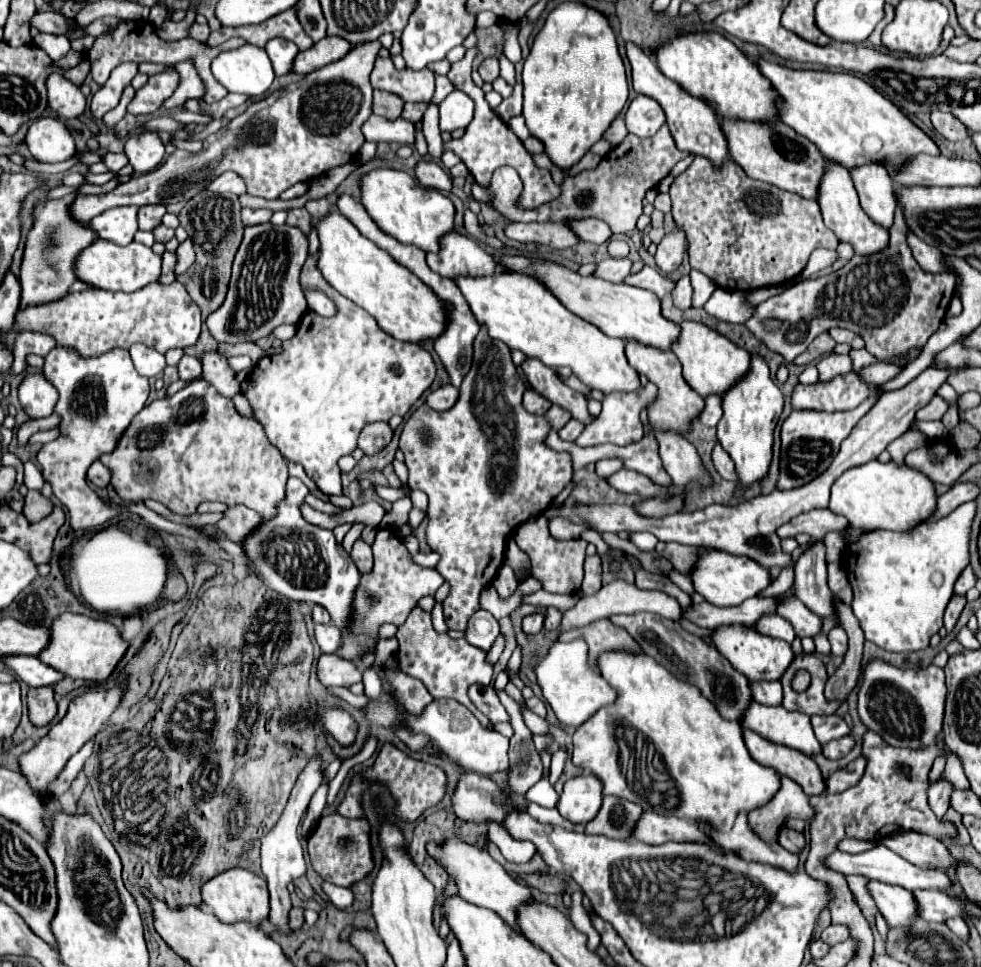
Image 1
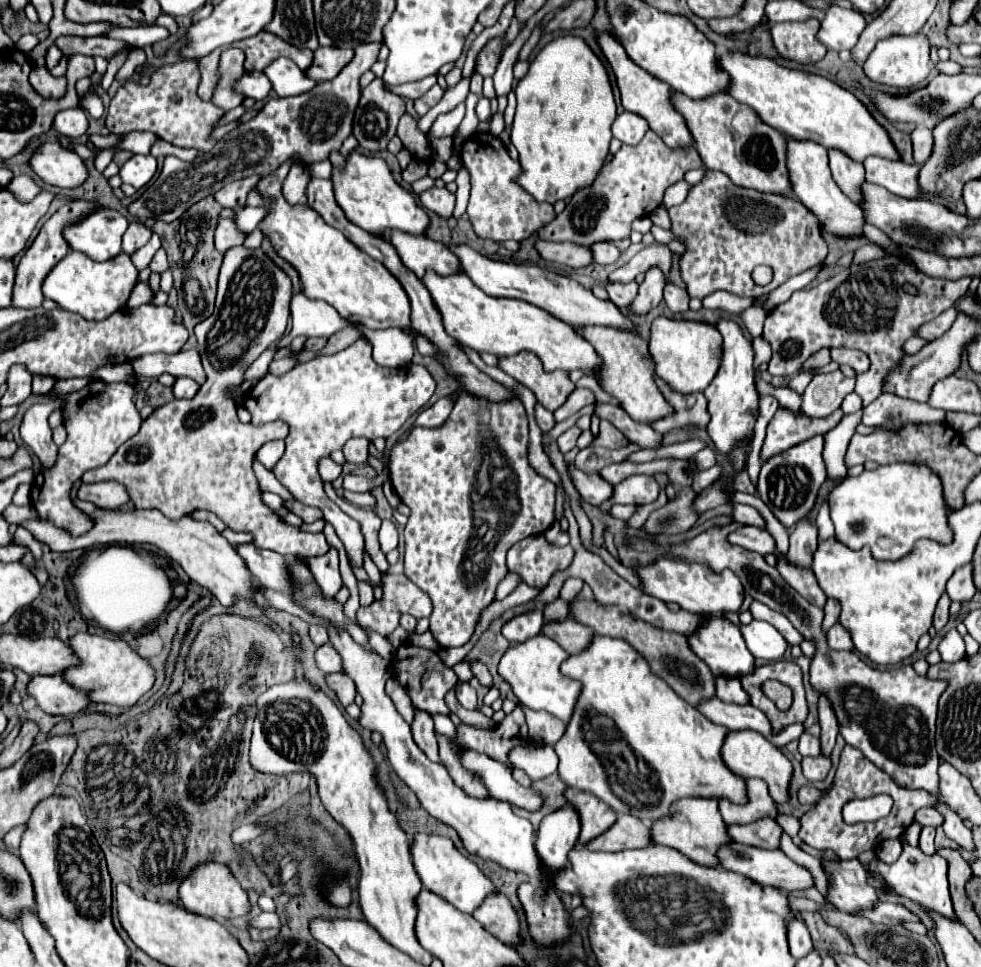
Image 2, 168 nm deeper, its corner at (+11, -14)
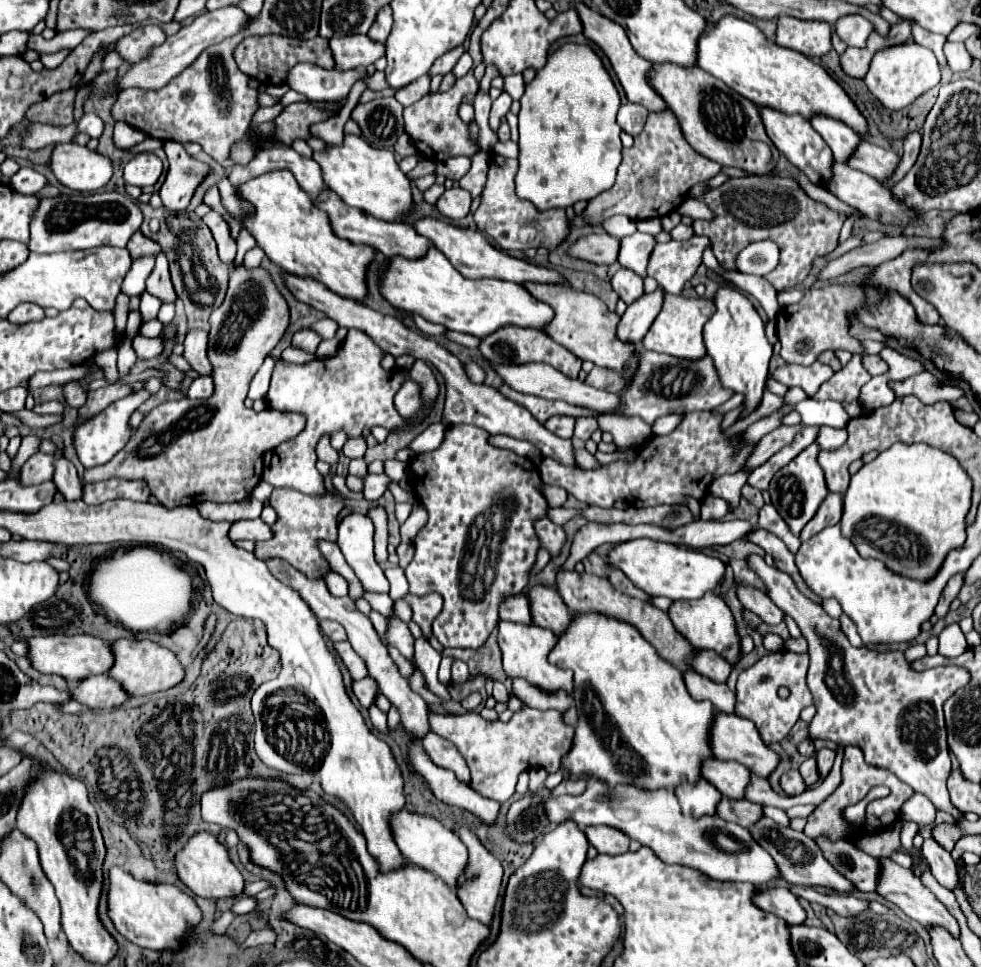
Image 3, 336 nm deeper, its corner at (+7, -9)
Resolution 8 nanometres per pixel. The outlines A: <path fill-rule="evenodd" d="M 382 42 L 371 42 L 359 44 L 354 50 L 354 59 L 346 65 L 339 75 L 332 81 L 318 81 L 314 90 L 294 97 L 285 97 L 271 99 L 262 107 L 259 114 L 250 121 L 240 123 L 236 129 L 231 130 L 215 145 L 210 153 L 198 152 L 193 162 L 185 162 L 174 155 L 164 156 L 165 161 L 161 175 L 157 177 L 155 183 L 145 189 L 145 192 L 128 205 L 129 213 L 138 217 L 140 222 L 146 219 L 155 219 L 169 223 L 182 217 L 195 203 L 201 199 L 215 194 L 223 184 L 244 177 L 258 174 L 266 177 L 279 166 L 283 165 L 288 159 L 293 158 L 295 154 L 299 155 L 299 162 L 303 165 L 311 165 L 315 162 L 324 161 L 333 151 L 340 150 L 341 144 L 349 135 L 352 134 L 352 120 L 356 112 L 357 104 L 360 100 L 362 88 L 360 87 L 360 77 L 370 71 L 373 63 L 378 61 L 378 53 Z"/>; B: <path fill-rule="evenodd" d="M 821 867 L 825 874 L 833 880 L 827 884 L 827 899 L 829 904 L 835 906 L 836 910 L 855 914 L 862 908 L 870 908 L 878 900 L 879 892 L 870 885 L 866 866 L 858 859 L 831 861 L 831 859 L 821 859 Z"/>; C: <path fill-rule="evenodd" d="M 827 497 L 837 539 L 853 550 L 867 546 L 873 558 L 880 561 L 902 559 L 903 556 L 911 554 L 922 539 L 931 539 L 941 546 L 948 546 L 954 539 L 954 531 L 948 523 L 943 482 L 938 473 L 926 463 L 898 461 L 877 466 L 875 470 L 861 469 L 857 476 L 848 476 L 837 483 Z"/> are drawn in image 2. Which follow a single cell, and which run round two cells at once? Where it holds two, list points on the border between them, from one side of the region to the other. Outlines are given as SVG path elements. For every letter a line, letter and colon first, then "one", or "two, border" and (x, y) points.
A: one
B: one
C: one

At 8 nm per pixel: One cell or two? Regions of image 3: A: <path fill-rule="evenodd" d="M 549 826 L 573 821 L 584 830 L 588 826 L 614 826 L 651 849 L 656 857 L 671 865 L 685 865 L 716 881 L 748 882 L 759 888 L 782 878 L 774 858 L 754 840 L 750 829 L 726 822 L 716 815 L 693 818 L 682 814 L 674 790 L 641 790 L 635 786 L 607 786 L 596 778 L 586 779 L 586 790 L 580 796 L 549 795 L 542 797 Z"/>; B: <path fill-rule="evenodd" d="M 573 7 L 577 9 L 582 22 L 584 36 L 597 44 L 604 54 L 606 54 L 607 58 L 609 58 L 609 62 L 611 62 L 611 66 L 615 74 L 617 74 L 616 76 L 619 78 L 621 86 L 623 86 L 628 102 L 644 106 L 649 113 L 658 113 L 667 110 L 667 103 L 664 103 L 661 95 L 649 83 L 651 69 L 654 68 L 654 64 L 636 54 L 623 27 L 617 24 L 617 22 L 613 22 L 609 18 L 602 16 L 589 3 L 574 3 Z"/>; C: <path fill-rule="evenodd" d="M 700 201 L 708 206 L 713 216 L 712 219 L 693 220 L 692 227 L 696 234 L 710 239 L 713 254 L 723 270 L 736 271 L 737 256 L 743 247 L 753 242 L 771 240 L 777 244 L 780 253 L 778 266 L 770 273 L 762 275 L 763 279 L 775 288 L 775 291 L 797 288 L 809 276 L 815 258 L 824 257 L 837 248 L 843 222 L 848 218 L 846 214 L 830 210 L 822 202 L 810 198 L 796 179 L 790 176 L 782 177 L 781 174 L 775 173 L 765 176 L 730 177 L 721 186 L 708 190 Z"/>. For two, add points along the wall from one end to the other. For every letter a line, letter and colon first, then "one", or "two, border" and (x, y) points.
A: one
B: one
C: one

